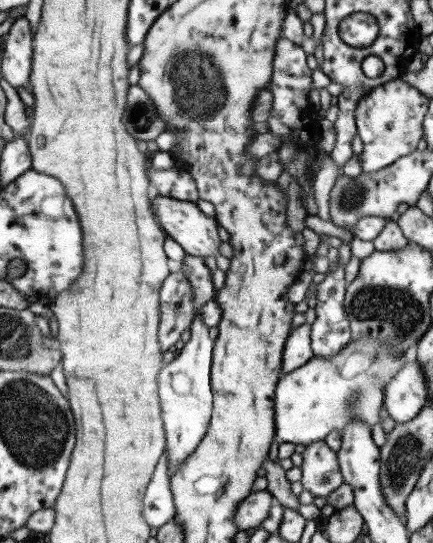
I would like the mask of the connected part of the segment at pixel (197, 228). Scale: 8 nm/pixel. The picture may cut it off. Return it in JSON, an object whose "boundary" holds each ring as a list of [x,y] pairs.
{"boundary":[[[155,193],[155,197],[152,197],[152,209],[161,230],[178,242],[186,254],[203,258],[219,256],[219,246],[222,241],[217,232],[218,224],[214,218],[209,218],[210,216],[205,214],[196,203]]]}

